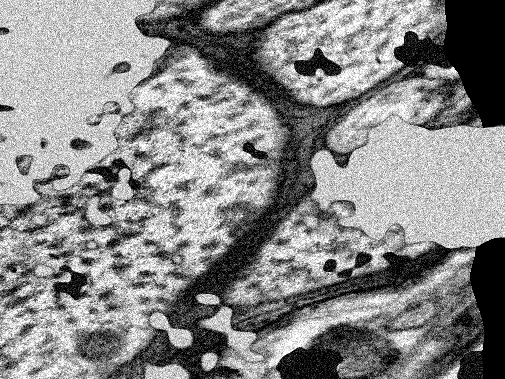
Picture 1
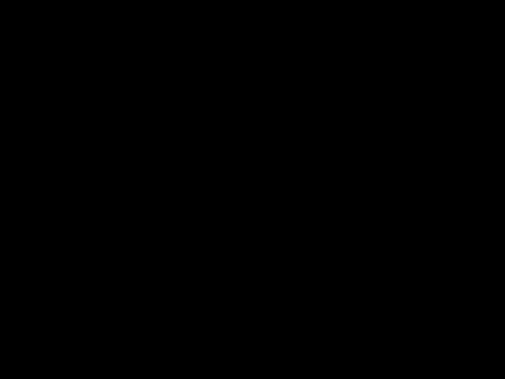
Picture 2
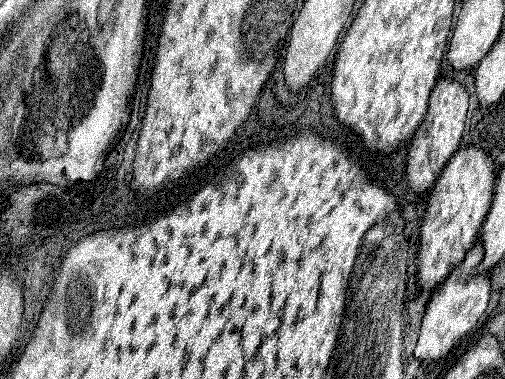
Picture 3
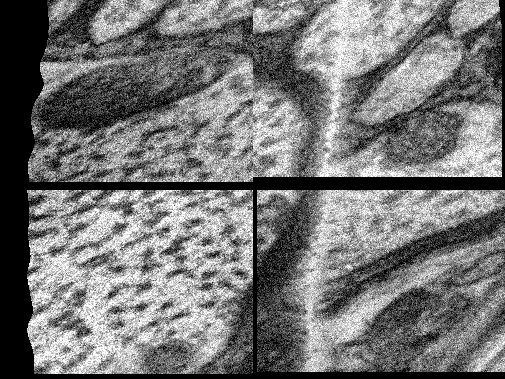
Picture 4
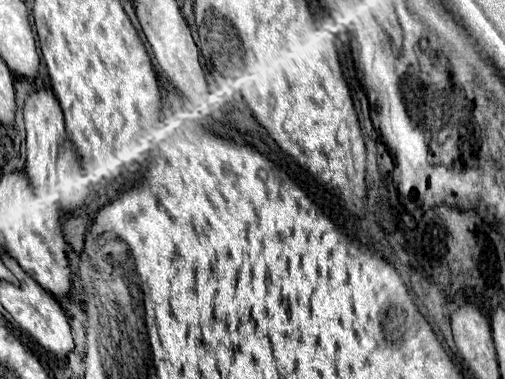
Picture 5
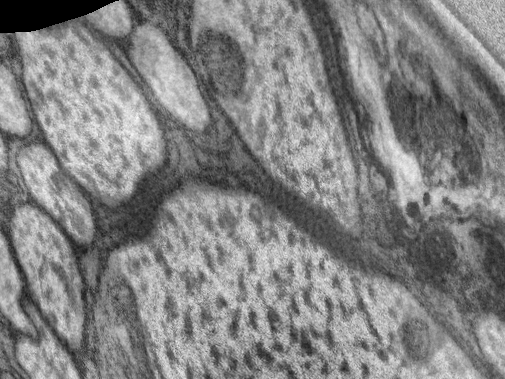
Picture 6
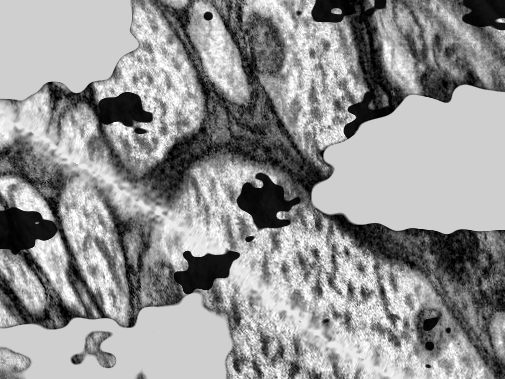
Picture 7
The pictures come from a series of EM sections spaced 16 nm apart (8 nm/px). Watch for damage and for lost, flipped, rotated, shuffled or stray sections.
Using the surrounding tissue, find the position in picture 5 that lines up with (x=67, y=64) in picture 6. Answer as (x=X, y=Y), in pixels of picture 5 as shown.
(x=77, y=6)

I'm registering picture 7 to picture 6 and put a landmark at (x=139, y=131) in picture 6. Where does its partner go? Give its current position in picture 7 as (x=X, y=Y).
(x=184, y=98)

